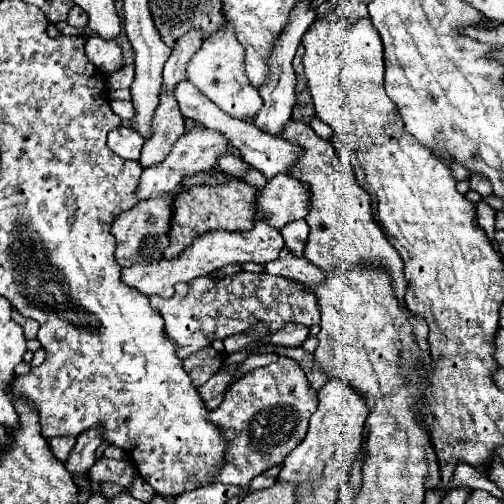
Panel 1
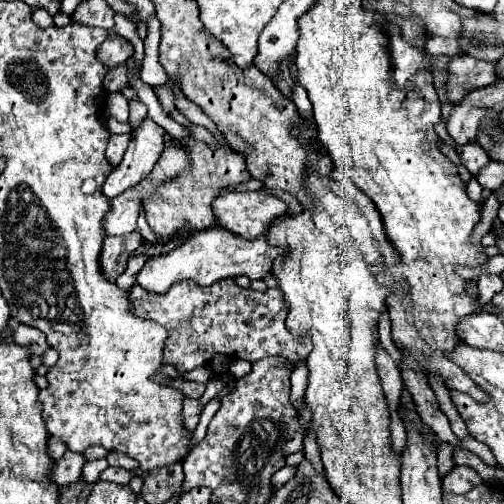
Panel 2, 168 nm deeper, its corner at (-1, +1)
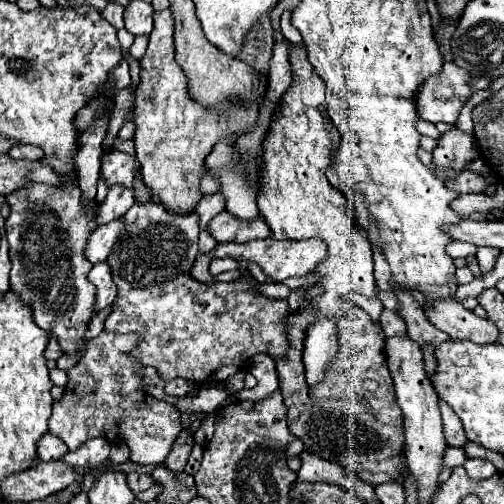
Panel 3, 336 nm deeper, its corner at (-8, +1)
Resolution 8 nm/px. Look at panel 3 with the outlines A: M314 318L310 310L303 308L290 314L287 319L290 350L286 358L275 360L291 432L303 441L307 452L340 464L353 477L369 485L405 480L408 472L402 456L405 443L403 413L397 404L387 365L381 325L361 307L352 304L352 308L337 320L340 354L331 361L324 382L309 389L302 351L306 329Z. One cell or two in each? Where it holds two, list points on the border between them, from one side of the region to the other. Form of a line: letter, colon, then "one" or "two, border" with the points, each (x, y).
A: one

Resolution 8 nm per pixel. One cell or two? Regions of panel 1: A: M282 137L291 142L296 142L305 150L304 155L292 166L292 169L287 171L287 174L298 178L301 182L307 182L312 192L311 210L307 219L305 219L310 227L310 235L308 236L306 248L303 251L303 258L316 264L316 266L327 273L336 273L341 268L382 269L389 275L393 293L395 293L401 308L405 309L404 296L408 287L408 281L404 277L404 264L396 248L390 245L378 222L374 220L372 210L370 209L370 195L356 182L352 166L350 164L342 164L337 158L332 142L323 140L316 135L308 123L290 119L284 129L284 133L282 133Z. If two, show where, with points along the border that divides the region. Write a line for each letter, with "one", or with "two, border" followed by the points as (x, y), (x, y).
A: one

